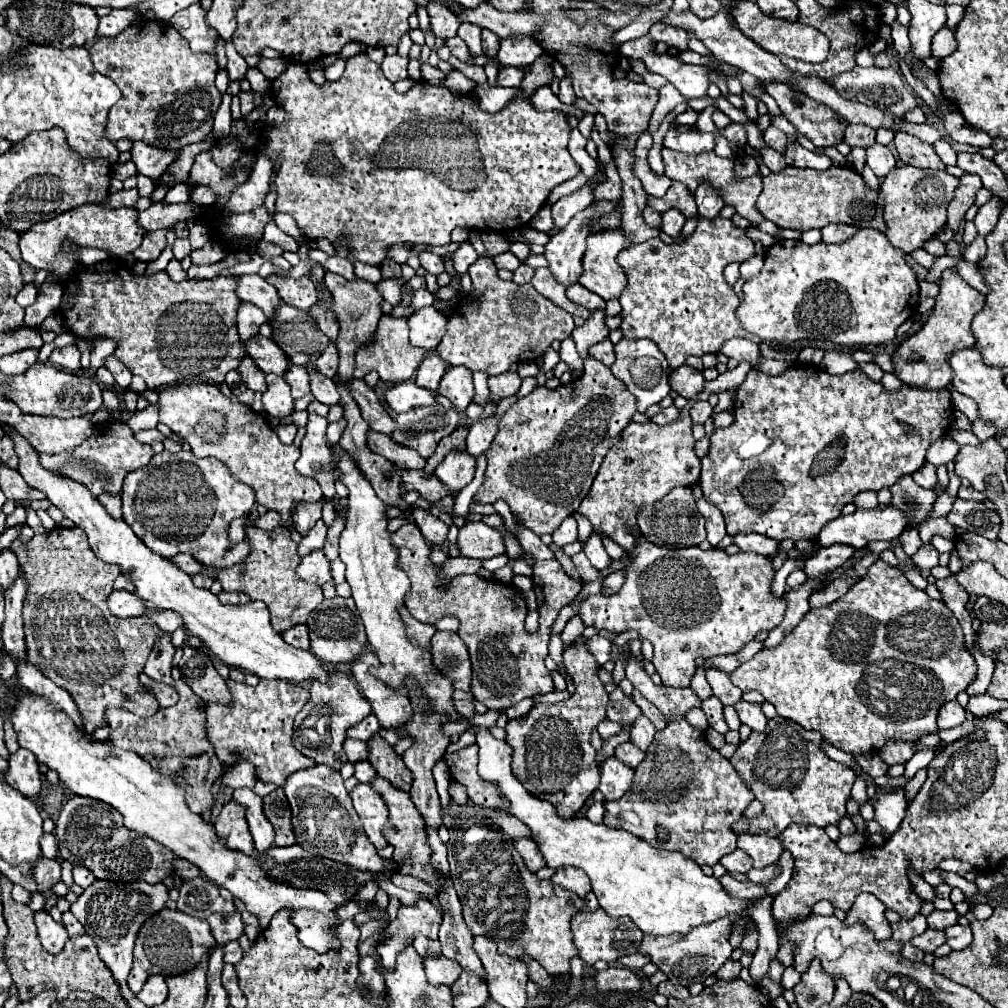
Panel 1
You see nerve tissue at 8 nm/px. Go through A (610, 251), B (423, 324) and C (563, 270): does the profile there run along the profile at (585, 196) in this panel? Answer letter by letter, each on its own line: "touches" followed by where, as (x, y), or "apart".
A: apart
B: apart
C: touches (575, 214)

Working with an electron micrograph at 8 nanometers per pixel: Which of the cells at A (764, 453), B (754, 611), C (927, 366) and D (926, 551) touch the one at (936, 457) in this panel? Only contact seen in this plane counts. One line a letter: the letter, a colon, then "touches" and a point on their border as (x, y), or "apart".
A: touches (932, 443)
B: apart
C: apart
D: apart

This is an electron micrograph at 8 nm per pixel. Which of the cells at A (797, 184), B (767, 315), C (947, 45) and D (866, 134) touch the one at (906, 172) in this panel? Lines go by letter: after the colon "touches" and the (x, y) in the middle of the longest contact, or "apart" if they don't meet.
A: touches (883, 210)
B: touches (894, 245)
C: apart
D: apart

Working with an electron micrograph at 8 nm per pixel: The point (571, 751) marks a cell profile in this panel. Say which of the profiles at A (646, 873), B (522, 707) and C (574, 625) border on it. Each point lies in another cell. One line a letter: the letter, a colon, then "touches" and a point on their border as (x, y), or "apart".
A: touches (528, 791)
B: touches (525, 714)
C: touches (574, 640)

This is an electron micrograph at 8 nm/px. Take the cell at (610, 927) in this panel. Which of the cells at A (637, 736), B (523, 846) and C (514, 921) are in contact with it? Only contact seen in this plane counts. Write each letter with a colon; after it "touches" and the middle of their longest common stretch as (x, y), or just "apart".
A: apart
B: apart
C: touches (572, 933)

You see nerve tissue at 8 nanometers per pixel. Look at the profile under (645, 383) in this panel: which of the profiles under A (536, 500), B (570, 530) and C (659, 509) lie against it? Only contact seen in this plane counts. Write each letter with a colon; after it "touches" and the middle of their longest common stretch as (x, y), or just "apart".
A: touches (624, 386)
B: apart
C: apart

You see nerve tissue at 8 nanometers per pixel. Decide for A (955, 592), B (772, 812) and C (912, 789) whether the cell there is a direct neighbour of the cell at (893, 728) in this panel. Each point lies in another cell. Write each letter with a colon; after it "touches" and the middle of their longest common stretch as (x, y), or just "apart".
A: touches (958, 622)
B: touches (801, 725)
C: apart

